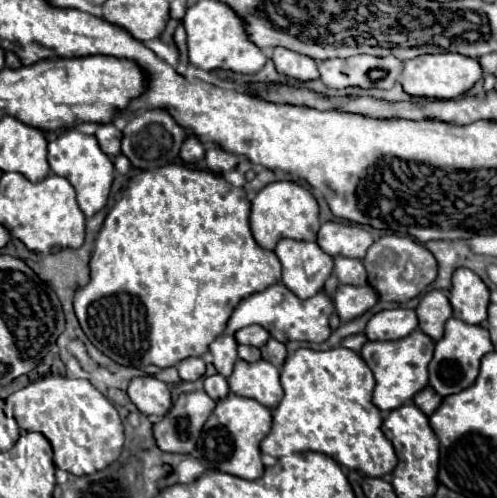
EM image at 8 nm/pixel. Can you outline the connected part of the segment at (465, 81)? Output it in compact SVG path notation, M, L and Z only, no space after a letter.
M439 53L439 55L421 55L405 61L405 69L399 77L403 91L413 97L427 99L457 99L467 93L481 79L481 65L477 59L459 55L459 53Z

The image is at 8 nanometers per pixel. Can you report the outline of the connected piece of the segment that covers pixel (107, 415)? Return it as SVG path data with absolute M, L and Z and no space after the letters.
M59 375L43 377L15 391L13 413L21 429L43 433L53 447L53 461L59 469L73 475L103 471L119 459L123 447L123 423L113 403L101 395L87 379Z

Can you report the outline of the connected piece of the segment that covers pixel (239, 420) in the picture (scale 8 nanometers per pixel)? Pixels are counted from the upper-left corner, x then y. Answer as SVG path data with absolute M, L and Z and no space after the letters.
M229 393L225 399L217 401L217 407L213 409L211 417L203 427L199 441L199 453L203 465L207 469L217 469L229 475L237 475L241 479L261 477L263 463L261 463L259 443L269 433L269 429L271 429L271 411L267 407L257 403L255 399Z

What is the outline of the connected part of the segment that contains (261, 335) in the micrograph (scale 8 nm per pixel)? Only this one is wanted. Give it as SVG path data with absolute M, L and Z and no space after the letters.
M249 325L249 327L239 329L233 337L235 337L237 343L253 345L253 347L261 347L261 345L269 339L269 333L267 333L263 327L259 327L259 325Z

